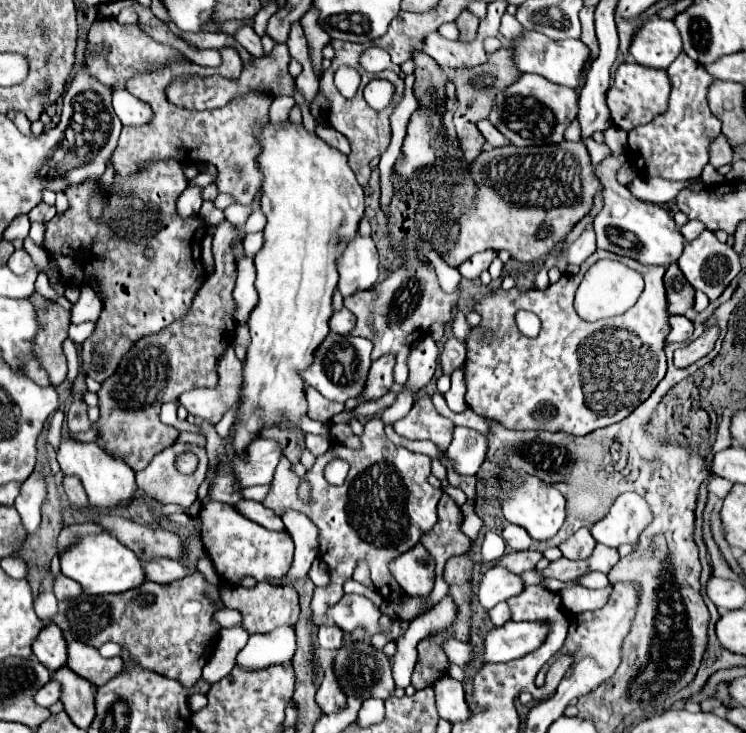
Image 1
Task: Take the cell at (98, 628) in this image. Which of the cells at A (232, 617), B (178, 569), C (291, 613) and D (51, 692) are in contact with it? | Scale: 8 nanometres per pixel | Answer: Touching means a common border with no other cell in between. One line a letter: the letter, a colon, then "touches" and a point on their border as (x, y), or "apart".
A: touches (215, 619)
B: touches (170, 582)
C: touches (221, 597)
D: apart

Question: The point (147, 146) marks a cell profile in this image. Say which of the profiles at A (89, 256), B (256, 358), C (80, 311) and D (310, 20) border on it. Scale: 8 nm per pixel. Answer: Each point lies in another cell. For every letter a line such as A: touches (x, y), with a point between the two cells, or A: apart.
A: touches (150, 165)
B: touches (256, 159)
C: apart
D: apart

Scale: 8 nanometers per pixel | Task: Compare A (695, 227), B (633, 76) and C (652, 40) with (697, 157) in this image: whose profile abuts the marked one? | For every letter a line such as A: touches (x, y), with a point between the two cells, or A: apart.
A: apart
B: touches (666, 108)
C: touches (674, 60)

